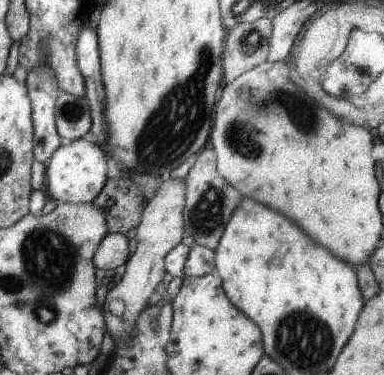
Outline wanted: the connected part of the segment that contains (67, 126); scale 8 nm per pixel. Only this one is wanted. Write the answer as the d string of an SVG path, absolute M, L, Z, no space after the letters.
M61 92L55 104L55 123L65 142L88 137L93 123L89 100L85 96Z

